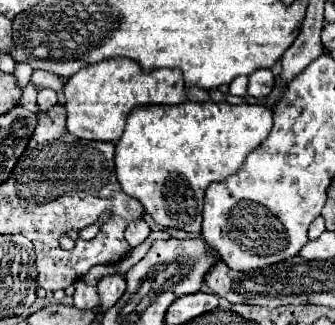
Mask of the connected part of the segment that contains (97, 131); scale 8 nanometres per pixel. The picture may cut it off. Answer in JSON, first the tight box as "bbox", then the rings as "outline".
{"bbox":[64,58,186,142],"outline":[[[112,58],[100,64],[82,68],[64,84],[66,96],[66,128],[70,134],[86,140],[118,142],[124,132],[126,118],[130,110],[148,104],[180,104],[186,102],[184,80],[180,70],[160,68],[152,72],[142,72],[134,60]]]}

